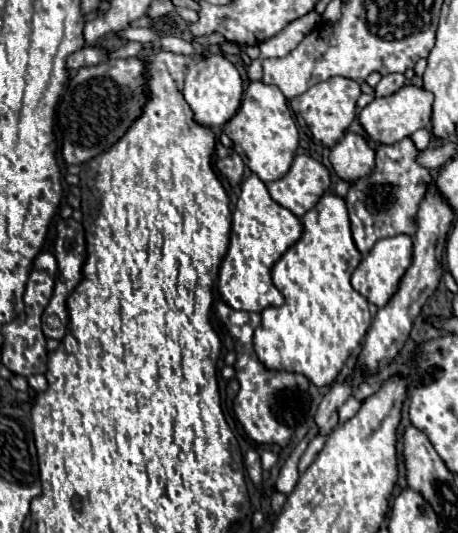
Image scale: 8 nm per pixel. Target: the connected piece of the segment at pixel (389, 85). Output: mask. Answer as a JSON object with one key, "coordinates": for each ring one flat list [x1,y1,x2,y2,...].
{"coordinates":[[387,74,387,76,383,76,381,82,375,86,375,96,377,96,377,98,391,96,391,94,395,94,403,84,405,84,405,76,403,76,403,74]]}

